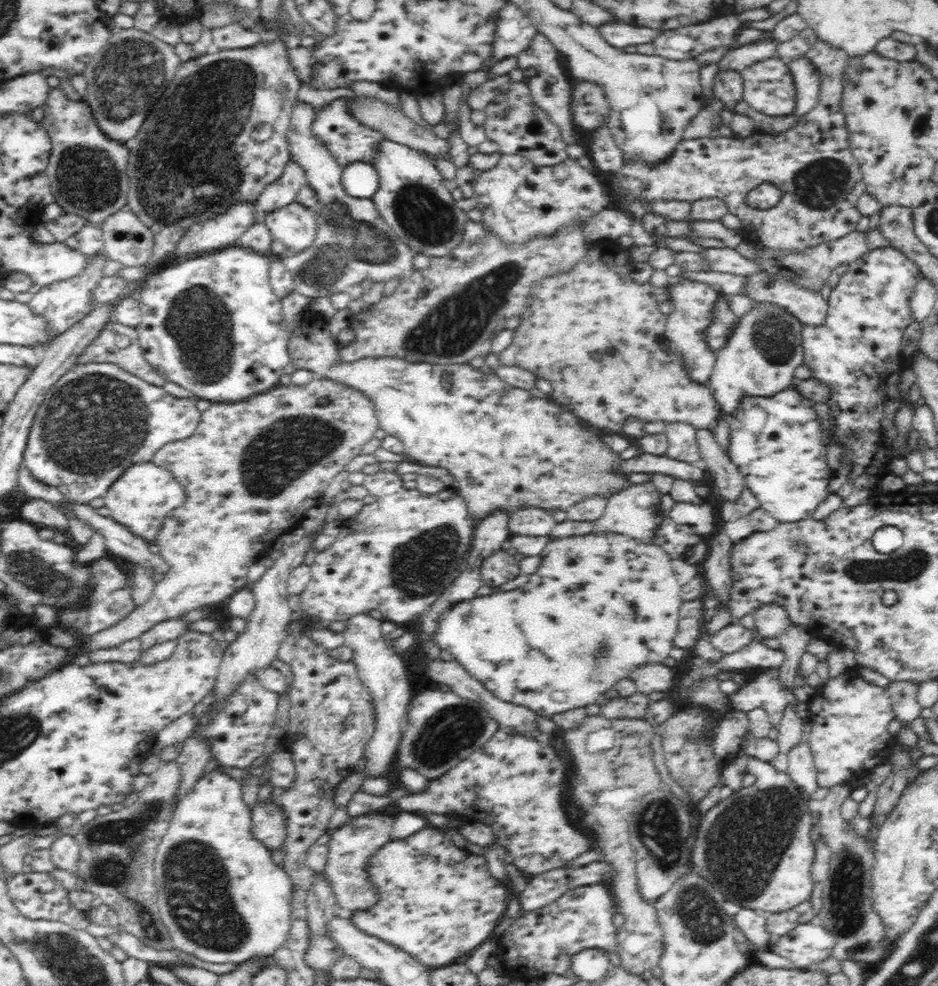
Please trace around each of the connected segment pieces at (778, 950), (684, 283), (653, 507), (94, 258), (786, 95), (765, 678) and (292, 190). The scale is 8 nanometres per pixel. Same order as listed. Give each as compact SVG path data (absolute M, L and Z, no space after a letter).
M800 923L788 934L775 936L769 950L806 970L830 958L835 945L835 936L826 927Z
M682 277L682 281L678 284L672 284L668 287L670 302L673 305L673 311L666 318L666 330L664 330L663 342L666 342L668 350L674 350L678 354L682 354L684 364L688 366L686 370L690 372L690 380L696 383L704 383L712 374L716 353L704 339L704 330L708 328L708 324L712 324L712 310L714 304L719 300L719 293L714 291L712 286L699 281L692 281Z
M648 480L644 484L630 485L623 492L614 494L608 499L604 515L596 521L596 526L594 526L594 534L614 533L614 535L624 535L646 544L652 543L656 530L664 518L659 510L661 497L662 493L657 491L652 480Z
M100 253L92 255L86 268L78 274L78 276L72 276L68 280L56 280L48 286L44 286L28 303L32 312L43 316L45 320L49 323L49 327L54 334L54 337L62 332L66 332L72 324L75 324L84 318L84 316L89 312L88 302L90 302L90 276L96 276L99 280L103 274L102 270L107 258L104 258Z
M776 57L754 63L741 73L743 100L768 116L786 116L796 106L796 88L786 62Z
M764 669L752 682L742 684L741 689L727 695L727 698L733 710L765 710L774 727L782 722L784 710L788 706L793 707L804 721L810 711L810 703L798 703L792 690L780 683L778 669Z
M291 159L280 178L276 182L268 184L266 190L258 196L255 203L256 221L253 224L258 224L258 221L263 222L264 216L268 216L270 212L274 212L286 204L292 204L305 183L305 172Z

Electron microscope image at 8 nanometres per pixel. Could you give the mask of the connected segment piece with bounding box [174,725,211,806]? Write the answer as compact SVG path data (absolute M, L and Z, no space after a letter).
M195 726L193 735L190 735L188 739L183 742L183 749L180 751L176 762L178 762L182 777L180 778L180 788L178 788L178 794L174 798L174 806L177 802L188 792L191 791L195 782L200 779L206 763L211 758L211 750L209 749L209 742L202 740L197 734L197 728Z

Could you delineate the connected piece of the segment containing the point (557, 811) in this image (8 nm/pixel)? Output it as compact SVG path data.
M498 730L482 748L461 760L455 768L440 778L430 780L424 790L400 798L396 803L396 812L431 812L436 814L462 814L475 818L492 828L498 842L508 850L512 864L516 868L526 868L530 874L540 874L564 866L568 860L590 850L592 840L574 826L564 810L564 790L566 790L566 772L568 766L562 764L562 758L546 744L546 740L528 737L524 734L506 734Z

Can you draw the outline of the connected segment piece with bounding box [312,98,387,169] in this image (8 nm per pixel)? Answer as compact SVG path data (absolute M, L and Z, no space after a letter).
M339 98L333 100L323 109L316 108L314 110L314 122L312 122L314 137L325 142L331 156L339 165L339 169L356 162L371 163L376 150L378 150L378 144L387 138L381 132L364 126L358 117L352 116L351 112L347 110L347 102L348 99Z

